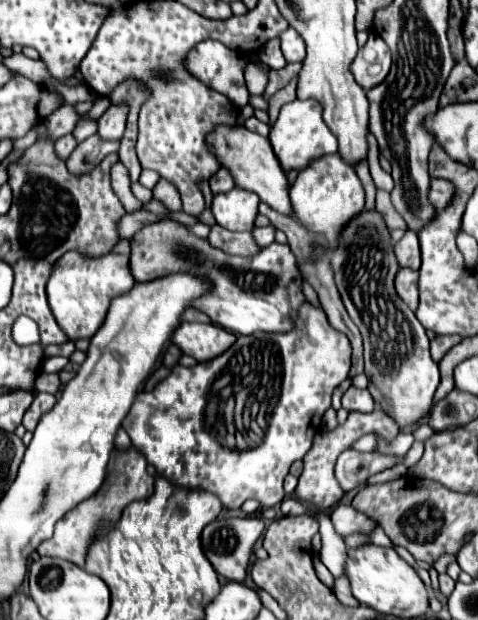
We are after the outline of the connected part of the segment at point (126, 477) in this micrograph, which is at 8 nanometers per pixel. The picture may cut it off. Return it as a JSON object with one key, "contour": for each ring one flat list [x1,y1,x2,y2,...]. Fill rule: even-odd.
{"contour":[[128,449,128,451,114,451,110,465,108,465,108,475,106,475,106,485,100,489,100,495,94,495,82,503,78,503,74,509,70,509,58,523,54,529,52,539,46,539,38,545,38,553,40,555,48,555,48,557,60,557,66,559,70,563,76,563,78,567,84,567,84,559,86,559,86,551,88,545,92,541,94,531,98,531,98,527,108,525,110,521,120,517,120,511,136,499,144,499,150,497,154,491,154,477,150,477,146,473,146,459,144,455,140,455,136,449]]}

